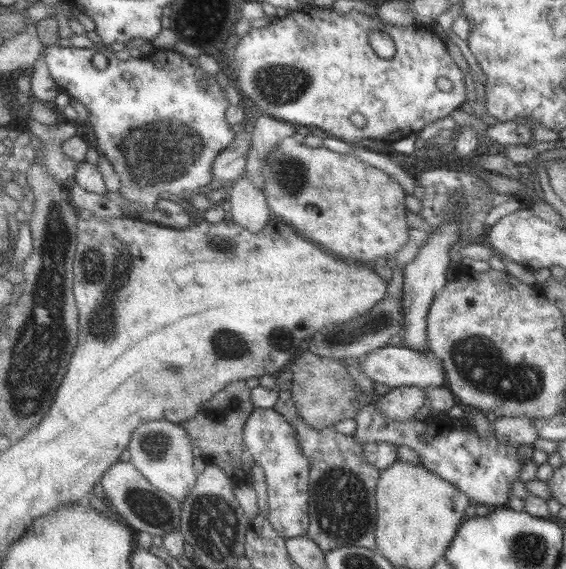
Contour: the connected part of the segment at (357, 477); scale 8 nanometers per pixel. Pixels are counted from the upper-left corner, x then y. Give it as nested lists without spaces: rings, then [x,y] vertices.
[[[276,385],[278,399],[274,409],[295,429],[295,436],[302,450],[302,456],[306,457],[309,464],[308,476],[308,513],[309,532],[320,549],[326,553],[344,545],[357,545],[368,549],[376,549],[375,531],[377,522],[376,488],[381,471],[373,465],[364,462],[364,447],[355,440],[352,435],[346,435],[330,426],[324,429],[312,429],[296,411],[292,394],[288,390]]]

